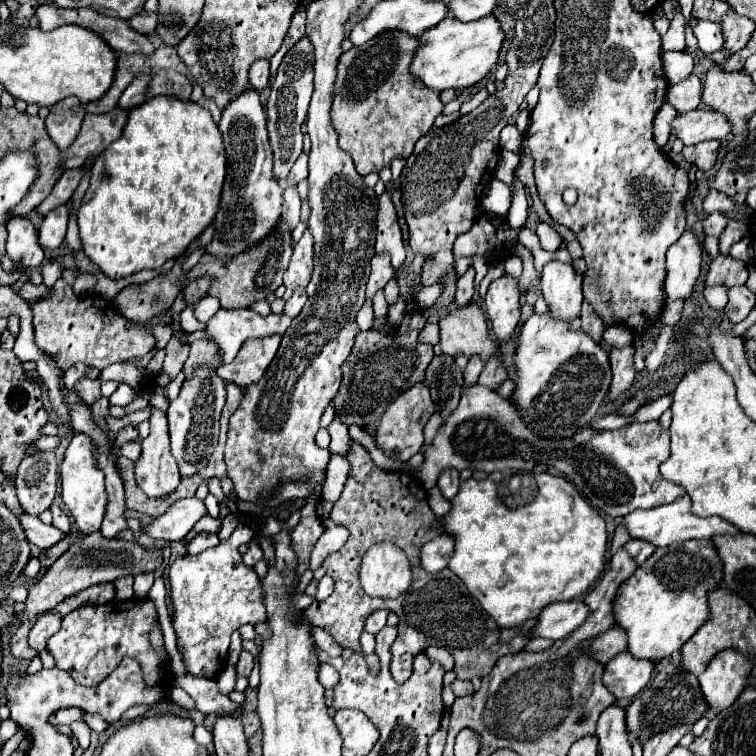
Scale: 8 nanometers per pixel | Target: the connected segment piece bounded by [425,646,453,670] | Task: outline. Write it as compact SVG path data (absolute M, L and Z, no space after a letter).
M429 646L425 652L429 654L429 658L431 658L431 660L441 662L445 670L453 670L453 656L451 656L445 648L439 648L439 646Z

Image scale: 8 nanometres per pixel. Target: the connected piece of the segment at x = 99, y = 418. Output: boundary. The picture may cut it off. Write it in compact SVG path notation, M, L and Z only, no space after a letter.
M104 396L101 397L97 402L90 405L92 415L102 429L105 428L104 417L109 414L109 406L109 398Z

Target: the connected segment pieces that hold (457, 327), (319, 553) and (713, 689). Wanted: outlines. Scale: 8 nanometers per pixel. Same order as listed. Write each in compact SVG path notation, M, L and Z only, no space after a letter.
M471 302L471 304L465 306L465 308L457 308L457 310L449 312L445 318L439 320L439 326L441 326L441 342L439 342L439 344L441 344L441 348L443 348L443 352L445 352L447 356L453 356L453 358L455 358L455 356L459 356L459 354L463 354L463 356L473 356L473 354L477 354L477 356L481 356L483 362L489 360L491 356L499 356L499 360L503 362L499 344L495 344L495 342L489 338L487 320L485 320L485 314L481 312L479 304Z
M329 518L323 520L321 524L323 524L323 534L317 540L315 550L311 552L311 570L317 570L323 564L323 560L331 552L337 552L349 538L349 530L345 526L339 526L339 524L331 522Z
M721 650L699 676L711 712L721 712L745 690L753 664L737 650Z

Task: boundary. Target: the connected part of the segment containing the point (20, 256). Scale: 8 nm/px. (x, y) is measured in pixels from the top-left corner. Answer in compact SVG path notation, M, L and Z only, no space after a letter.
M11 218L7 222L7 254L13 262L21 262L25 268L35 268L43 262L43 248L37 242L37 230L29 218Z

